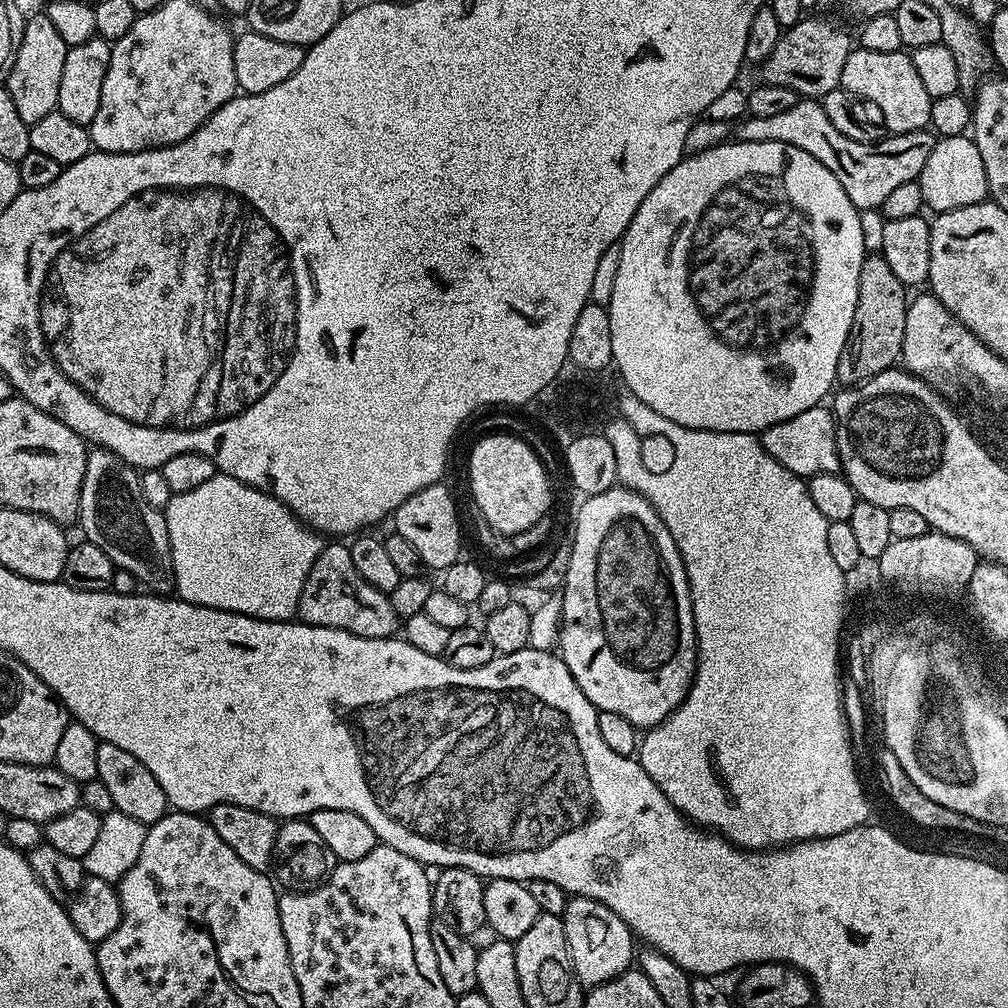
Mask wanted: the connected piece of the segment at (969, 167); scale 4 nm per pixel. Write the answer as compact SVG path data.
M968 134L937 139L918 179L924 203L929 209L932 208L933 213L958 210L971 204L983 204L989 199L986 166L982 166L982 154L978 154L978 146Z

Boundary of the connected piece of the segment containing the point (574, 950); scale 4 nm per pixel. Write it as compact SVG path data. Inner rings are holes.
M572 896L563 914L566 930L566 946L572 959L572 969L585 989L591 990L600 984L609 983L629 971L634 964L634 937L632 931L602 902L594 902L585 896Z

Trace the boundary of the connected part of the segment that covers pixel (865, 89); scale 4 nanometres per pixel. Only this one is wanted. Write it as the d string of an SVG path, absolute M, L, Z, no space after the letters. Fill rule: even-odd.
M853 47L846 58L846 66L842 66L840 87L853 98L861 96L869 100L880 111L879 119L889 133L922 132L930 125L932 99L918 79L914 62L907 51L883 52Z

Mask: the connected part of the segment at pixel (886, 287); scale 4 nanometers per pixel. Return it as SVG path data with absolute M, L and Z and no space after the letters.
M879 254L865 255L862 274L858 278L858 306L854 310L852 332L848 345L836 371L837 381L844 386L863 384L864 381L882 374L887 368L897 367L902 350L902 338L906 334L906 314L910 292L905 284L898 282L894 270L890 270L886 258Z

